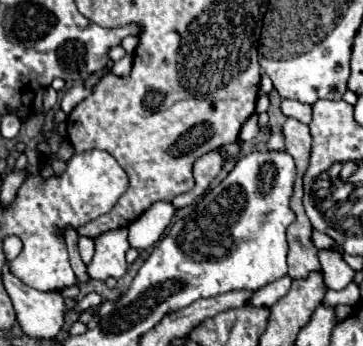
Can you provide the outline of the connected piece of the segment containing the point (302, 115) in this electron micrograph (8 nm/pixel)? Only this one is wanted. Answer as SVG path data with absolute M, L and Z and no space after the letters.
M289 99L281 101L281 111L285 117L293 117L305 125L311 121L311 107L299 101L289 101Z

